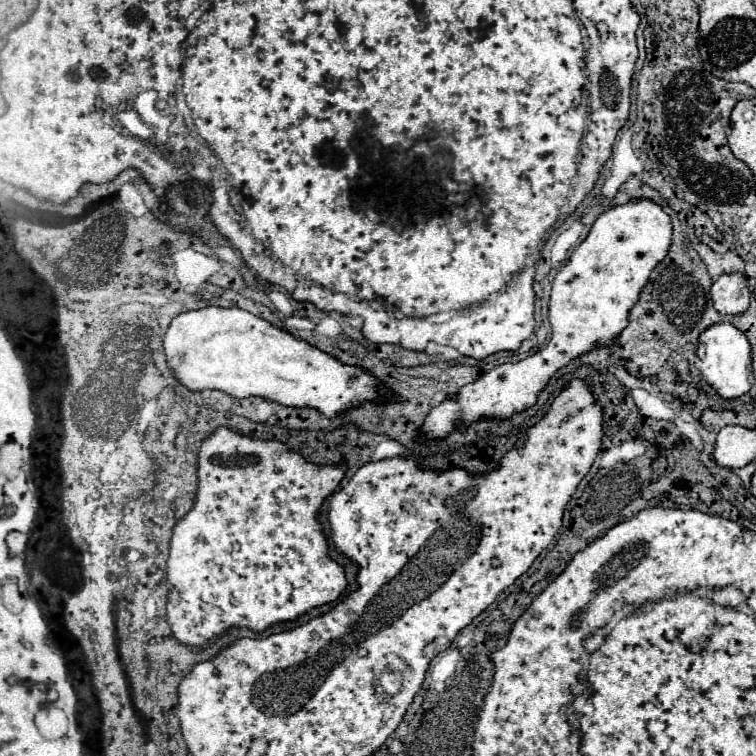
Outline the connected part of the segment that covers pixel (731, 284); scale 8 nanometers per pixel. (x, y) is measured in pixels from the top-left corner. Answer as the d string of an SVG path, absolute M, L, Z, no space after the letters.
M739 273L721 275L717 281L713 281L711 299L719 313L741 315L749 307L749 289L745 277Z

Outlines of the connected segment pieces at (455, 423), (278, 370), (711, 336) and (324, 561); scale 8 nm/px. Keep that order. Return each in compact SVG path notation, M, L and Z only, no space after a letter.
M631 199L629 203L611 207L605 213L601 213L597 217L597 221L593 223L587 239L573 251L571 259L559 269L559 273L553 279L551 301L549 301L549 323L551 323L551 331L553 331L551 341L539 353L535 353L519 363L497 365L489 373L481 375L475 383L465 385L461 389L457 401L445 399L437 407L433 407L431 413L427 415L427 421L421 427L423 435L429 439L443 439L455 427L465 427L481 417L507 419L513 413L519 413L519 411L535 405L539 391L545 389L549 377L557 369L567 365L571 359L583 355L585 351L593 349L595 343L601 343L601 345L613 343L613 337L617 337L627 327L627 313L639 299L641 289L647 285L653 267L667 255L669 243L671 243L671 219L651 199Z
M203 307L177 315L163 337L163 347L169 369L191 391L219 389L239 399L257 395L281 405L313 407L325 417L335 417L365 399L375 401L387 393L385 385L369 373L349 383L355 367L339 363L335 357L237 307Z
M713 323L699 335L695 351L695 367L701 371L705 381L725 399L741 397L751 389L751 345L741 329L731 323Z
M217 427L209 437L203 439L199 451L197 451L197 493L193 499L191 511L185 513L183 519L179 519L173 527L173 537L169 545L169 559L167 559L167 585L169 585L169 597L167 597L167 623L171 627L173 637L183 645L207 645L213 637L225 635L231 629L251 629L255 633L265 631L267 627L273 627L283 621L295 621L301 615L309 613L315 607L321 607L325 603L333 603L339 599L339 595L347 589L345 579L345 567L329 557L329 543L323 531L323 525L319 521L319 511L323 507L323 501L337 489L341 479L345 477L347 467L343 463L339 465L315 465L307 461L299 451L293 451L289 445L281 441L267 441L267 439L253 439L249 435L237 433L227 427Z

